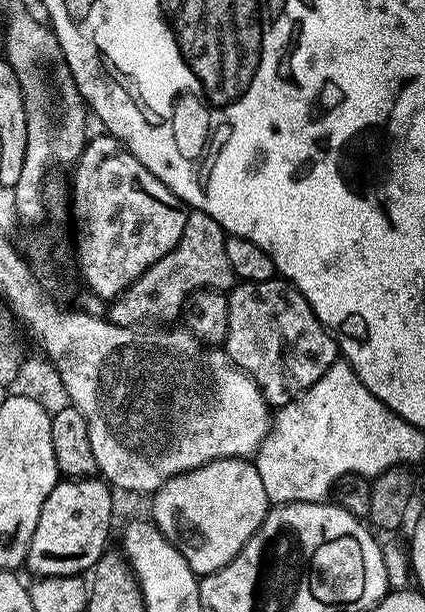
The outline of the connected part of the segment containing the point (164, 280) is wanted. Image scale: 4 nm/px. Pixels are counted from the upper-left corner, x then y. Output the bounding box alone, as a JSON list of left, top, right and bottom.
[106,211,237,328]

